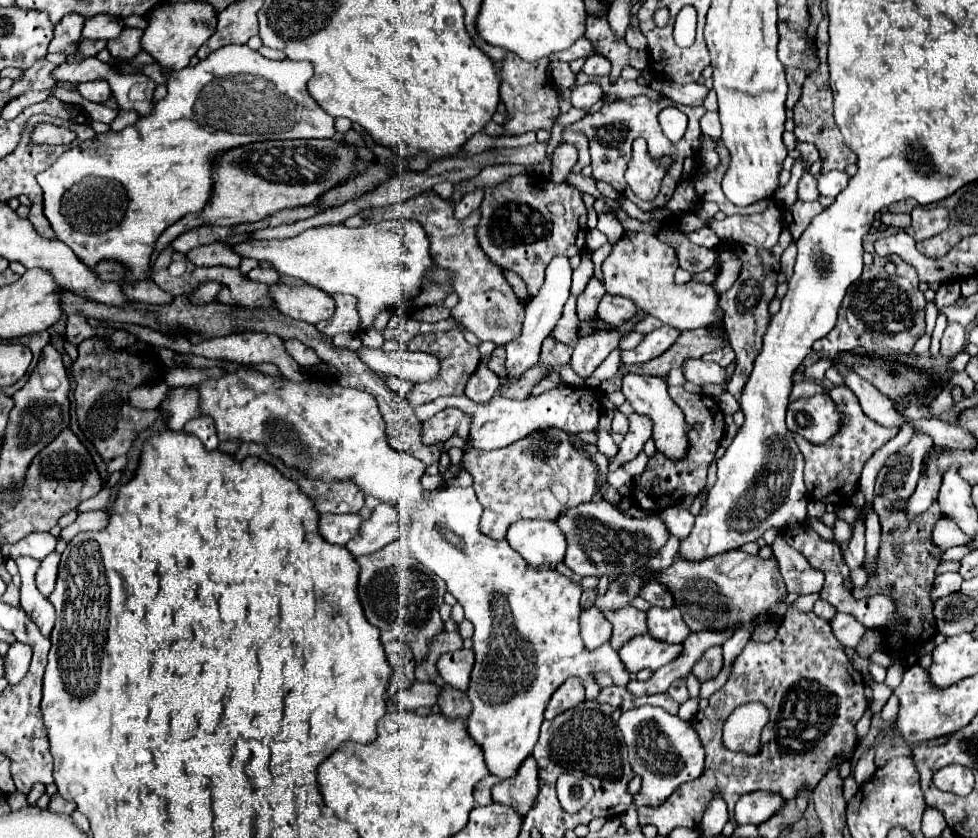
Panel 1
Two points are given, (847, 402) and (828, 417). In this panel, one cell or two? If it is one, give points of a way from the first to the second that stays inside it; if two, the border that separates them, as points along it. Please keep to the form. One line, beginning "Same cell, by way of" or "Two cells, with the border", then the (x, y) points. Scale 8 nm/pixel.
Two cells, with the border (820, 444), (830, 441), (830, 438), (834, 438), (841, 430), (842, 424), (845, 423), (842, 411), (829, 394)

